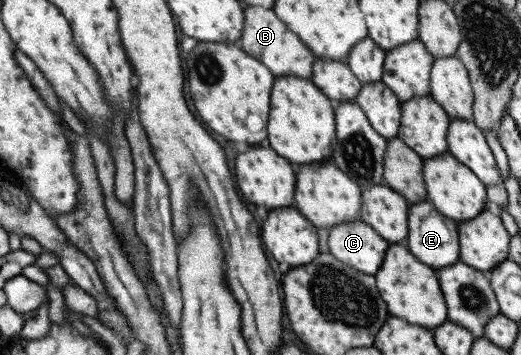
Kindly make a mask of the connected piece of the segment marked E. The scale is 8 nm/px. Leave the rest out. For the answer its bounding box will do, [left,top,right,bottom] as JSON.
[404,200,458,271]

